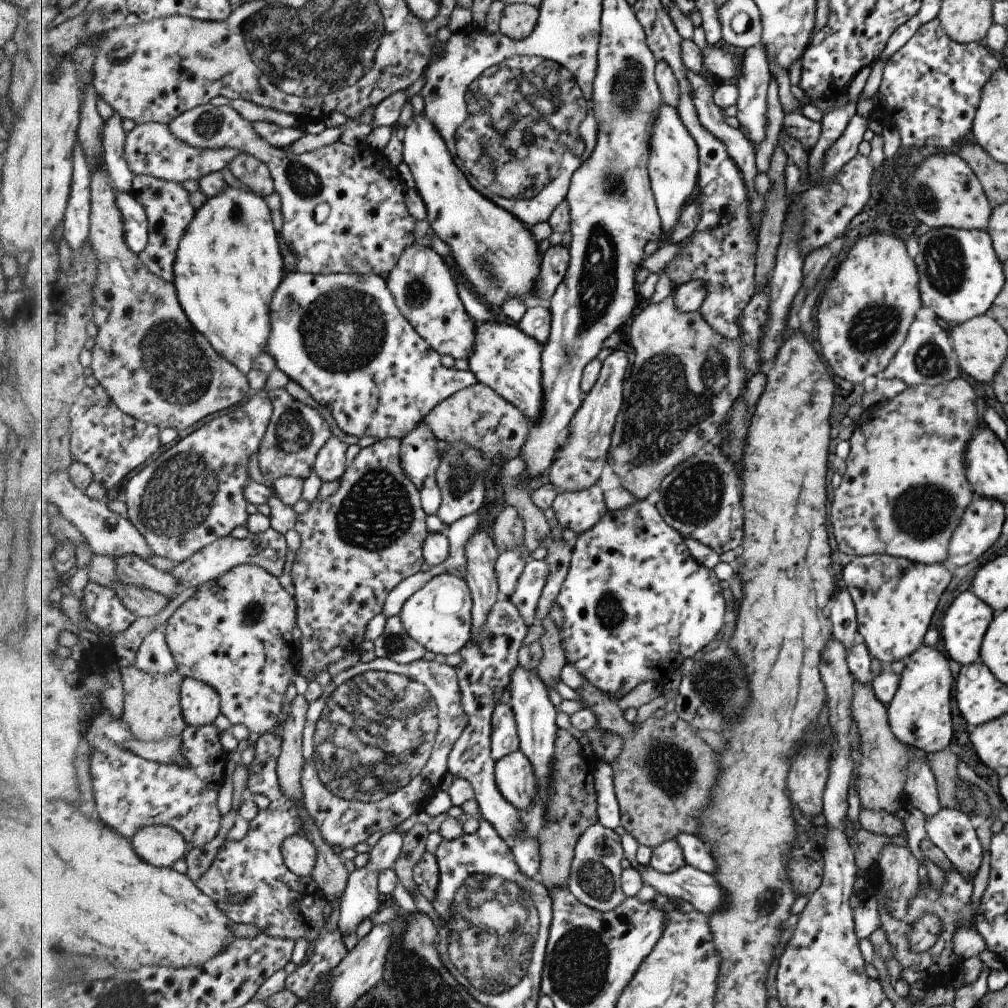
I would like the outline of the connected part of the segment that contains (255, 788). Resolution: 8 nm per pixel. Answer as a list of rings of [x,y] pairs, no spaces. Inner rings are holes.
[[[278,730],[265,733],[256,741],[256,753],[247,788],[251,793],[267,796],[270,800],[269,808],[260,810],[250,822],[249,832],[243,840],[227,839],[223,843],[213,866],[196,883],[205,894],[215,899],[233,923],[257,925],[262,932],[272,937],[296,939],[306,936],[309,944],[315,943],[314,954],[309,961],[301,968],[296,968],[285,980],[285,986],[294,992],[299,1000],[305,1001],[320,981],[339,966],[349,952],[339,930],[323,932],[331,916],[331,908],[336,904],[325,900],[323,891],[313,876],[297,876],[285,864],[283,843],[291,835],[306,836],[306,831],[298,810],[301,804],[289,798],[279,782],[278,760],[282,753],[282,744],[283,739]],[[235,894],[247,894],[248,898],[243,904],[233,902]]]

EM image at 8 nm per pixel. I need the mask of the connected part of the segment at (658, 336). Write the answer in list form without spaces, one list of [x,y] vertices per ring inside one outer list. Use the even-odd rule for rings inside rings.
[[[673,287],[671,296],[668,296],[658,304],[647,306],[645,310],[633,317],[629,328],[630,340],[634,348],[634,363],[630,368],[630,377],[626,379],[624,384],[625,402],[623,402],[622,412],[619,413],[616,427],[614,428],[614,441],[612,442],[610,460],[608,463],[612,467],[614,473],[618,476],[621,486],[641,501],[644,501],[651,492],[659,490],[665,477],[669,476],[671,472],[677,469],[682,462],[685,462],[688,458],[694,457],[697,453],[701,452],[701,448],[703,448],[707,442],[716,442],[717,438],[720,436],[721,428],[728,420],[731,410],[734,408],[737,400],[739,400],[740,394],[743,392],[743,389],[746,388],[746,383],[748,382],[748,370],[742,363],[744,342],[742,341],[741,336],[728,339],[717,329],[712,327],[711,323],[703,317],[701,313],[682,313],[675,306],[675,293],[676,287]]]

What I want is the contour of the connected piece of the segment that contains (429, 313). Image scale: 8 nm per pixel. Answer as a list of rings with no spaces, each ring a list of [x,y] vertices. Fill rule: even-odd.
[[[415,241],[403,251],[402,258],[388,274],[387,280],[402,313],[439,354],[468,360],[474,351],[477,322],[466,309],[458,284],[453,280],[453,272],[441,255]]]

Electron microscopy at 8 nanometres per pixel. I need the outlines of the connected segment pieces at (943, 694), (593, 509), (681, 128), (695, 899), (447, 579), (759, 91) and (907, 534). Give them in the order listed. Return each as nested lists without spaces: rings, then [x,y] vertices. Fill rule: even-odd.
[[[939,646],[917,647],[907,658],[899,674],[899,684],[893,698],[886,705],[888,725],[893,736],[910,748],[925,754],[938,753],[951,740],[951,673],[949,658]]]
[[[597,485],[578,493],[559,493],[552,502],[551,508],[557,522],[563,528],[571,529],[577,534],[576,536],[591,530],[609,511],[603,488]]]
[[[665,103],[657,113],[650,140],[650,179],[655,200],[662,218],[664,230],[673,230],[683,209],[699,192],[700,152],[699,145],[674,106]]]
[[[650,864],[639,865],[643,880],[657,893],[684,900],[689,908],[707,916],[722,909],[726,901],[726,892],[721,890],[715,878],[694,866],[687,864],[674,873],[662,873]]]
[[[443,573],[432,578],[405,603],[401,614],[405,628],[430,653],[431,657],[455,654],[473,636],[474,598],[467,580]]]
[[[761,43],[745,50],[741,57],[740,74],[737,79],[737,86],[740,92],[738,100],[738,114],[737,120],[739,128],[743,134],[754,144],[754,147],[765,140],[767,136],[766,130],[768,125],[768,90],[771,86],[774,74],[772,72],[771,64],[768,60],[766,46]]]
[[[957,377],[953,381],[934,387],[929,385],[905,387],[903,391],[887,400],[881,408],[869,410],[867,405],[867,410],[863,409],[863,414],[861,413],[858,418],[861,422],[854,423],[851,436],[847,440],[850,447],[848,455],[844,458],[846,463],[845,472],[841,476],[838,487],[831,491],[833,495],[830,508],[830,523],[832,538],[836,540],[839,552],[855,557],[870,554],[889,555],[924,565],[945,563],[946,548],[948,547],[951,531],[956,529],[956,526],[960,523],[961,513],[973,496],[964,473],[964,454],[967,439],[970,437],[971,431],[979,423],[974,404],[975,398],[975,394],[968,383],[961,377]]]

